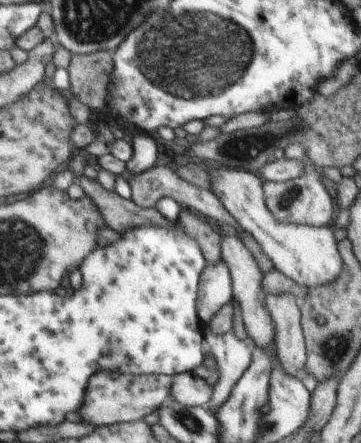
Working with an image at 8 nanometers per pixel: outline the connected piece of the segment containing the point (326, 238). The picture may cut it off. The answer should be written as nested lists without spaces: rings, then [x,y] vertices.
[[[202,164],[207,170],[209,188],[244,231],[260,245],[273,266],[298,285],[313,287],[336,280],[342,268],[337,241],[329,226],[311,227],[281,223],[268,210],[263,199],[263,181],[259,175],[244,169],[233,169],[218,164]]]

